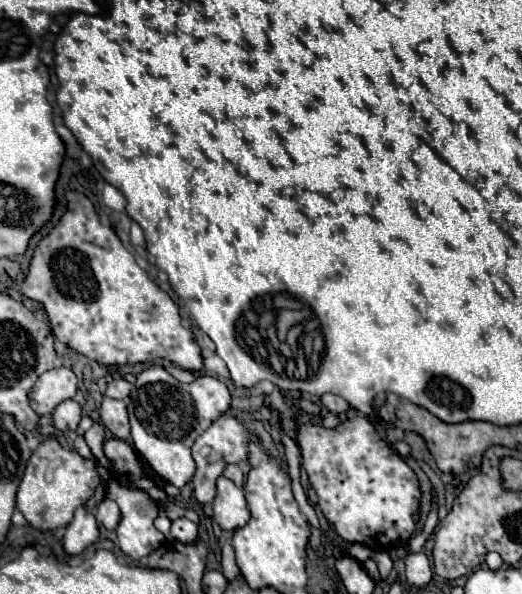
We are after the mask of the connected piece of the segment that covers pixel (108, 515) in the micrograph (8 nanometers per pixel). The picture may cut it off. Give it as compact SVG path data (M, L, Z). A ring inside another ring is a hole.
M103 500L97 506L97 520L107 528L107 530L115 530L117 522L119 522L119 508L113 500Z

